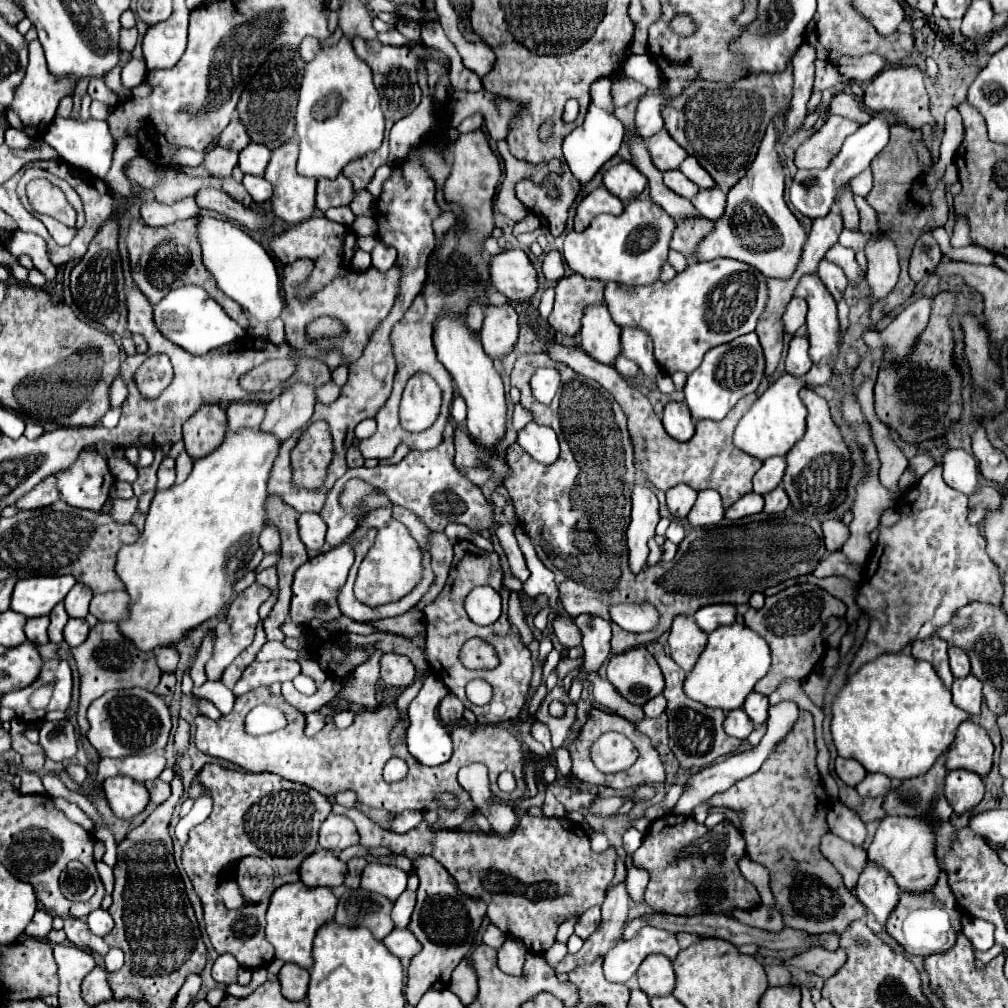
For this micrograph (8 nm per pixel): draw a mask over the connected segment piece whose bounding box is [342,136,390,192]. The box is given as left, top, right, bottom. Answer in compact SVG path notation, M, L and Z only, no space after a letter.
M386 136L386 140L382 142L382 146L380 146L378 152L374 152L372 156L364 156L364 158L360 158L360 160L354 160L352 164L348 164L348 166L344 168L342 174L352 180L356 192L358 192L358 190L364 190L364 188L368 186L368 182L374 178L374 172L378 170L378 166L386 164L388 152L390 152L390 150L388 150L388 136Z

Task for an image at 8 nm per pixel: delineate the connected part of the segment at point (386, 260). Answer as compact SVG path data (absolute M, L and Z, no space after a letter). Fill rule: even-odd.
M378 242L372 250L372 268L386 272L394 266L394 262L396 262L396 250L386 246L384 242Z

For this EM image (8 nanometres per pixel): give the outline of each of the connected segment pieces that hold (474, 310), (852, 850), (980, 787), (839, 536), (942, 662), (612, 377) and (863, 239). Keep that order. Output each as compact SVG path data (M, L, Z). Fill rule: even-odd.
M478 304L470 306L468 316L466 316L466 324L468 324L468 328L470 328L472 332L478 332L478 330L482 328L482 320L484 320L484 312L482 312L482 308L480 308Z
M826 832L822 836L820 850L832 862L832 866L842 874L844 884L848 888L854 888L860 872L864 870L866 858L868 858L866 850L848 840L842 840L840 836L836 836L832 832Z
M952 770L946 776L944 796L956 814L970 812L984 798L984 782L974 772Z
M826 520L822 522L822 530L824 530L824 544L828 552L836 552L844 546L844 542L848 540L850 532L848 526L840 520Z
M932 636L928 640L912 644L912 656L918 660L928 660L934 666L934 670L938 672L938 676L942 678L942 682L946 684L946 688L950 688L954 676L948 666L948 652L946 650L948 650L948 644L938 636Z
M548 340L546 346L548 346L548 356L554 362L562 362L562 364L570 366L574 372L600 382L616 398L616 402L622 406L622 410L628 418L628 432L630 432L630 440L634 446L634 460L642 468L642 472L646 474L646 480L654 488L658 488L662 492L670 490L672 486L678 486L678 484L686 484L696 492L712 488L722 496L724 508L730 508L730 504L736 502L740 496L752 492L752 476L762 466L762 462L758 458L742 452L740 448L736 448L732 442L732 434L734 434L738 420L754 404L756 394L744 396L728 412L728 416L720 422L698 420L696 434L692 436L692 440L676 442L664 432L662 422L654 414L654 408L648 402L648 398L642 392L638 392L636 388L632 388L612 366L604 366L600 362L594 362L584 350L580 350L576 346L564 346L564 344L558 344L554 340Z
M843 229L838 242L843 246L846 246L848 248L852 248L856 252L856 259L858 264L860 264L860 267L862 270L864 270L864 273L866 273L867 270L867 260L865 257L865 245L869 240L869 236L866 236L865 234L853 232L847 229Z

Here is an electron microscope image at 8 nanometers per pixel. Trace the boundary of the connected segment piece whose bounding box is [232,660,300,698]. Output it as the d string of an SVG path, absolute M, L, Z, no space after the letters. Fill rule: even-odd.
M270 660L270 662L252 662L242 678L232 688L234 696L242 696L258 686L272 686L274 682L288 682L294 680L294 676L300 674L300 664L292 660Z

